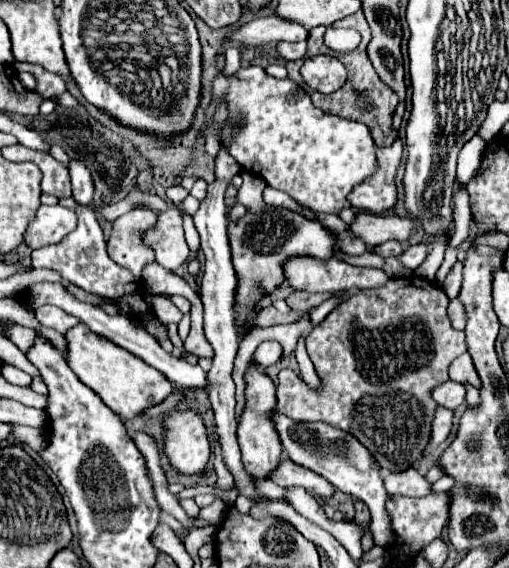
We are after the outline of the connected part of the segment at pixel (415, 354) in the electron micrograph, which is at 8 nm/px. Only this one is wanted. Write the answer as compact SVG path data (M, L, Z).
M420 276L390 278L380 288L354 292L352 298L336 306L324 318L324 322L320 322L318 328L314 326L314 330L306 336L308 354L322 380L320 390L312 390L292 370L280 370L276 408L292 420L322 420L346 430L368 448L380 468L404 472L424 456L430 440L432 420L438 410L438 404L430 398L430 392L448 380L450 362L466 352L464 332L450 326L446 308L448 296L444 290L432 280Z

